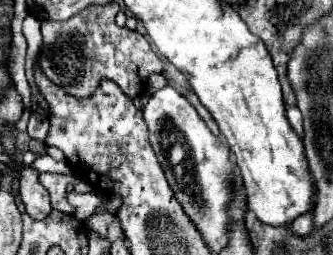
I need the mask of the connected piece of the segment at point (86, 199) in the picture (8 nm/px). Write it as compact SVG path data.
M96 190L86 192L86 194L76 194L76 192L68 192L68 202L76 208L74 216L78 220L86 220L88 216L92 216L92 212L102 206L102 198Z

